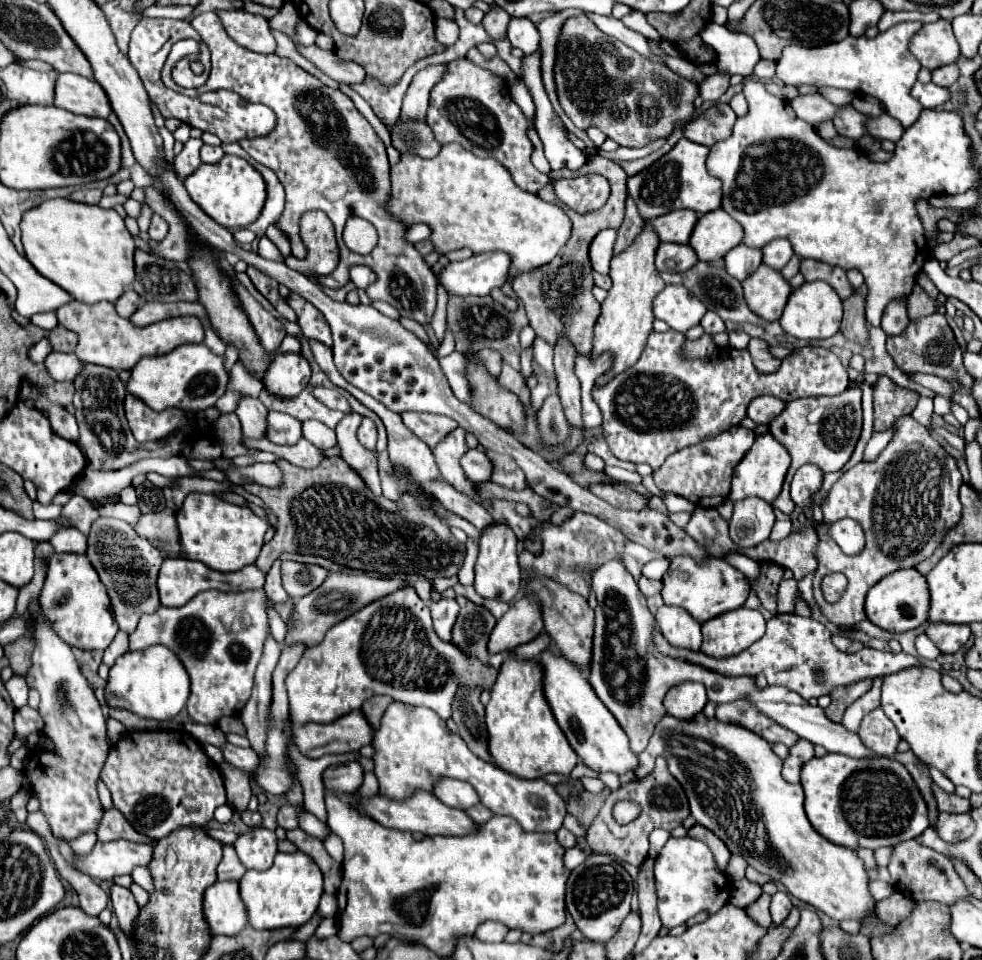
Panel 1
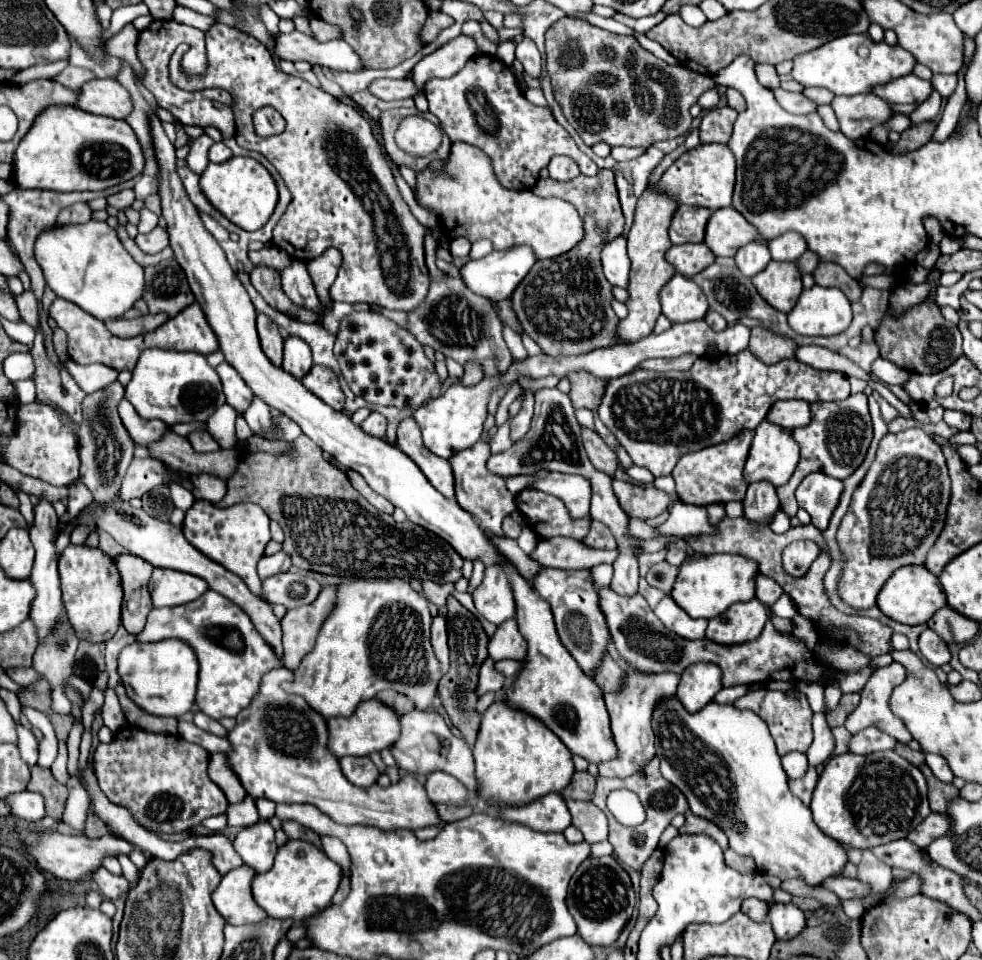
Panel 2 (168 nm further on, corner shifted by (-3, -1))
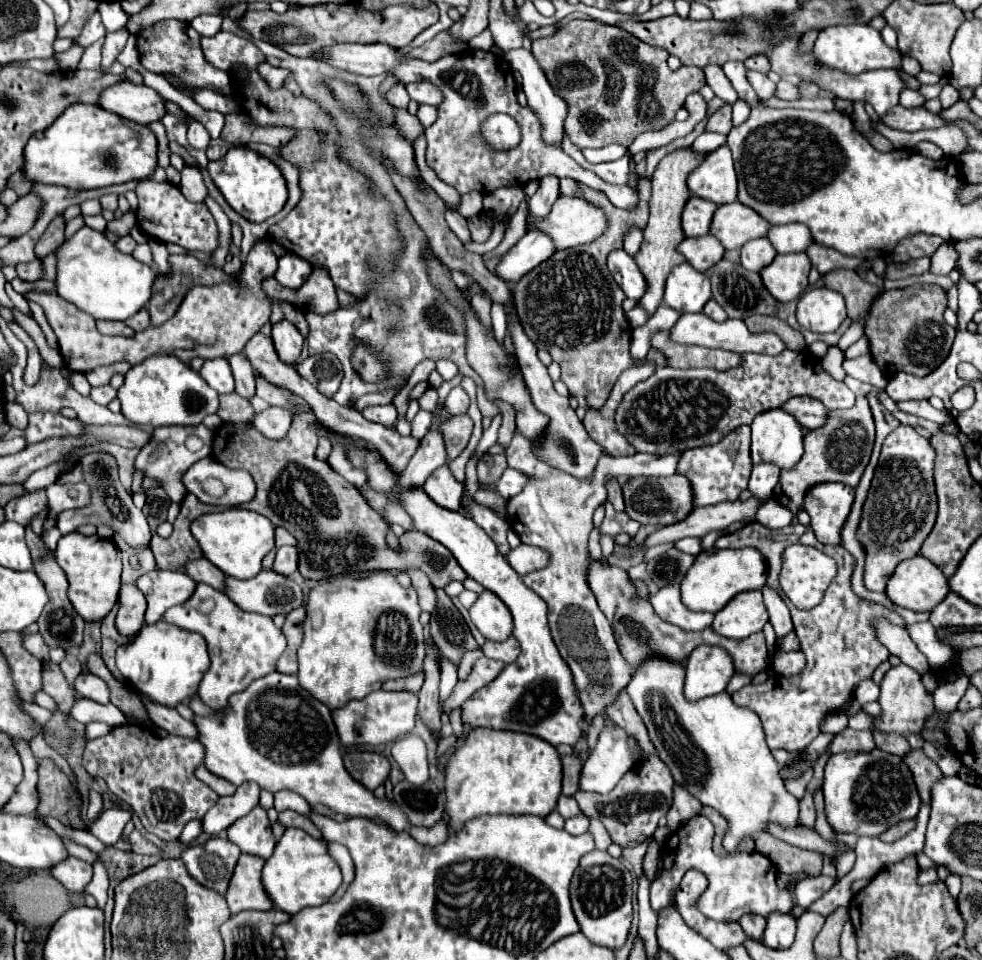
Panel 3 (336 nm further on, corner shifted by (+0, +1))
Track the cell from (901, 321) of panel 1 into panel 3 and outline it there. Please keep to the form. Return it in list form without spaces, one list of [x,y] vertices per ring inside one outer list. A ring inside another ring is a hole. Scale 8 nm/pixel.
[[[945,242],[945,244],[933,254],[931,272],[933,272],[933,274],[943,274],[943,276],[947,276],[947,274],[955,268],[955,262],[957,262],[957,252],[955,252],[953,244]]]

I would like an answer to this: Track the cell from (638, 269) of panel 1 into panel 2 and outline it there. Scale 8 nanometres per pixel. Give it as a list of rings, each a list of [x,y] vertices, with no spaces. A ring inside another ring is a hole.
[[[652,184],[638,198],[634,224],[626,238],[632,270],[630,270],[630,286],[628,286],[630,300],[626,302],[628,316],[620,320],[618,324],[618,336],[624,342],[638,342],[640,338],[648,336],[654,328],[656,318],[660,316],[660,290],[676,274],[674,266],[670,266],[670,262],[666,262],[664,258],[666,250],[672,246],[668,238],[668,228],[670,228],[676,208],[678,208],[678,202],[674,202],[674,198],[666,198],[666,194],[658,192]]]

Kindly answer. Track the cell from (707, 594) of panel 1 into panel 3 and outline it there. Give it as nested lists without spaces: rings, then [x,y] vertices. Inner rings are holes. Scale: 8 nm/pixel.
[[[711,548],[695,556],[693,566],[681,582],[681,600],[693,612],[719,612],[735,594],[761,590],[767,580],[765,560],[755,548],[737,548],[737,550],[717,550]]]

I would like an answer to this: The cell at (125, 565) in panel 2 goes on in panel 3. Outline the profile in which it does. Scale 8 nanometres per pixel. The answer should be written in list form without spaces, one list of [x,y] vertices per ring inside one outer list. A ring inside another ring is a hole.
[[[123,584],[121,594],[119,594],[119,612],[115,626],[119,634],[133,638],[139,628],[145,624],[145,596],[135,584]]]

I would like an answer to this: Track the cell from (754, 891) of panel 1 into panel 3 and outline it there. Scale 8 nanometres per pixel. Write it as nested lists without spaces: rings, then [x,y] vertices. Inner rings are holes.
[[[745,914],[739,918],[739,924],[743,926],[743,930],[753,936],[753,938],[761,938],[763,930],[765,930],[765,918],[757,916],[757,914]]]

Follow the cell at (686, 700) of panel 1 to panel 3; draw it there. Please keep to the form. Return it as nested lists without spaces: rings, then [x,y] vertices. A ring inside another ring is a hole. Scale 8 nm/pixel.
[[[699,646],[685,664],[685,698],[695,702],[725,690],[727,680],[735,674],[731,658],[715,646]]]

